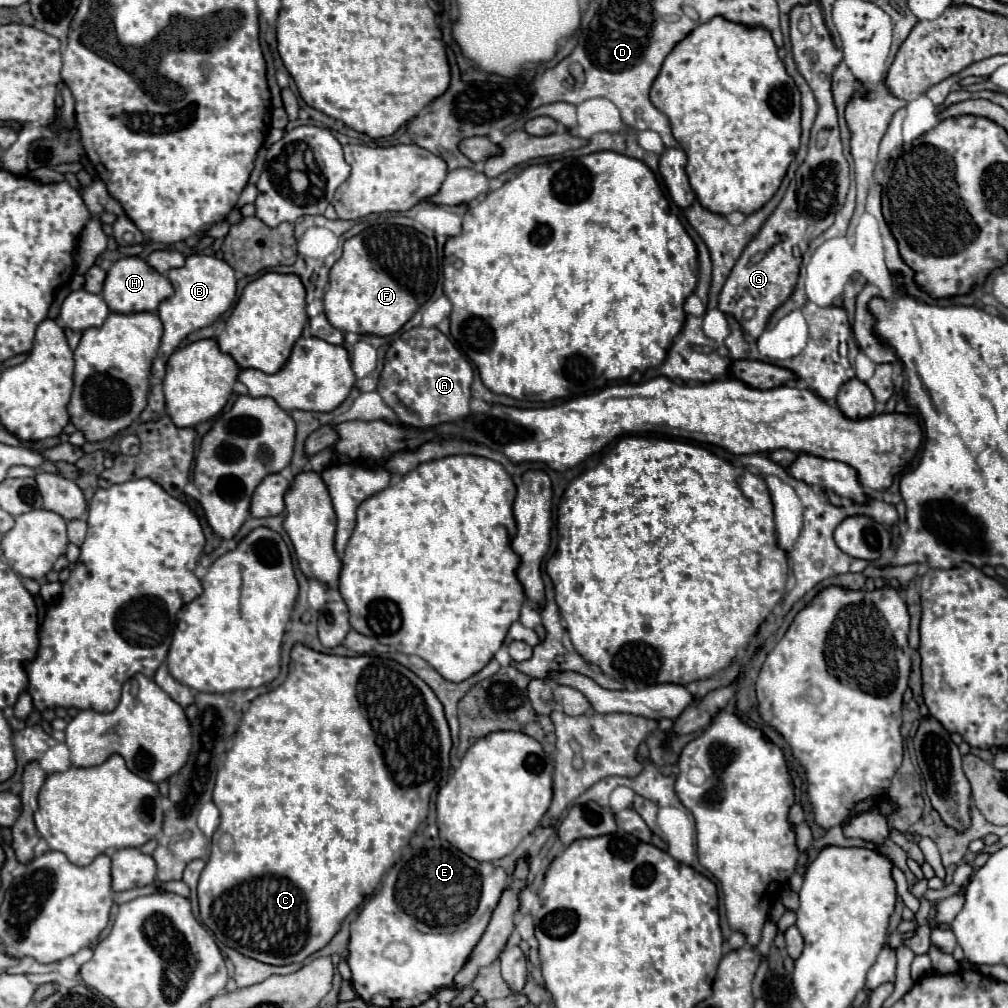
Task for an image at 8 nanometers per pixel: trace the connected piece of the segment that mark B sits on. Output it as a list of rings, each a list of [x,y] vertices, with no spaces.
[[[191,254],[185,258],[185,266],[183,268],[173,268],[169,270],[167,278],[171,280],[175,294],[167,300],[163,300],[159,304],[159,318],[163,320],[165,332],[161,338],[161,348],[159,348],[159,358],[153,360],[153,368],[151,374],[155,378],[163,378],[165,376],[165,362],[171,356],[171,352],[179,346],[179,342],[203,328],[213,324],[223,312],[229,310],[231,302],[235,300],[235,290],[237,290],[237,278],[235,278],[235,270],[225,262],[219,260],[215,256],[205,256],[205,254]]]

